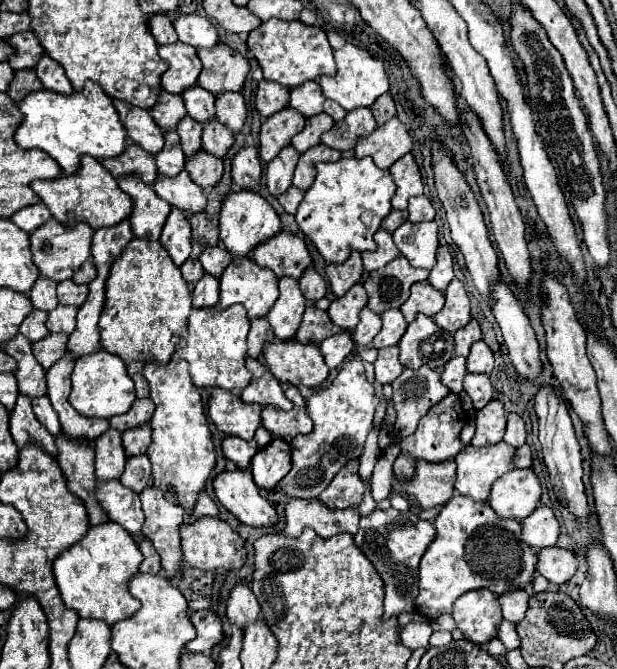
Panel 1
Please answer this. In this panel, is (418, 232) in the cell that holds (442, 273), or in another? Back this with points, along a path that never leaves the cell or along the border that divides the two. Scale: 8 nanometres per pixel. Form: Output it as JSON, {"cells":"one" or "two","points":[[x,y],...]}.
{"cells":"two","points":[[429,270],[432,270],[436,266],[437,250],[439,249],[439,246],[441,244]]}

